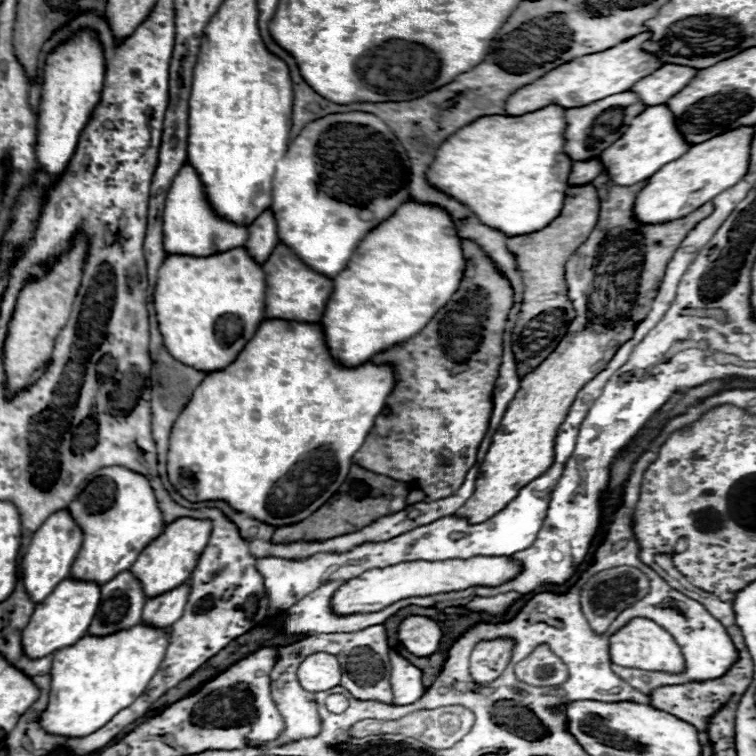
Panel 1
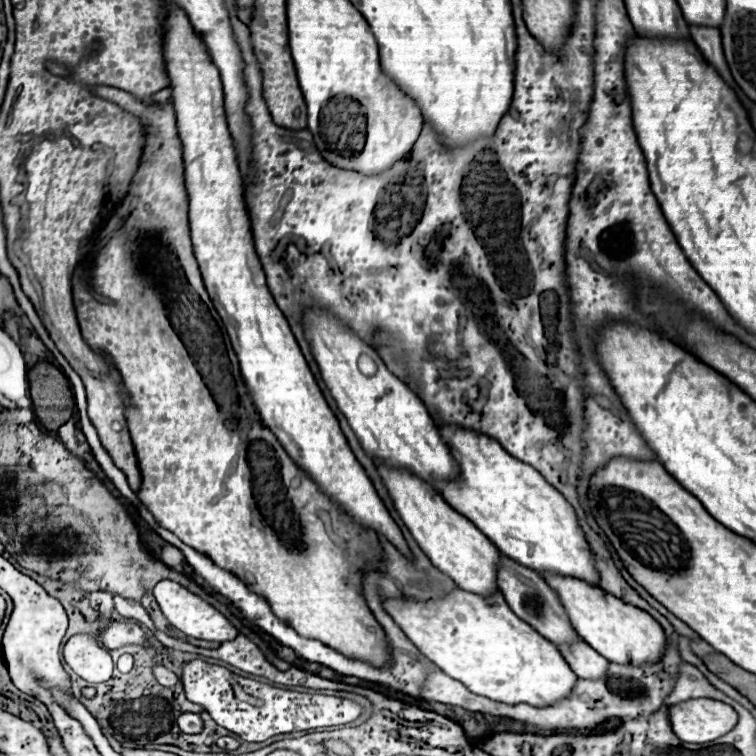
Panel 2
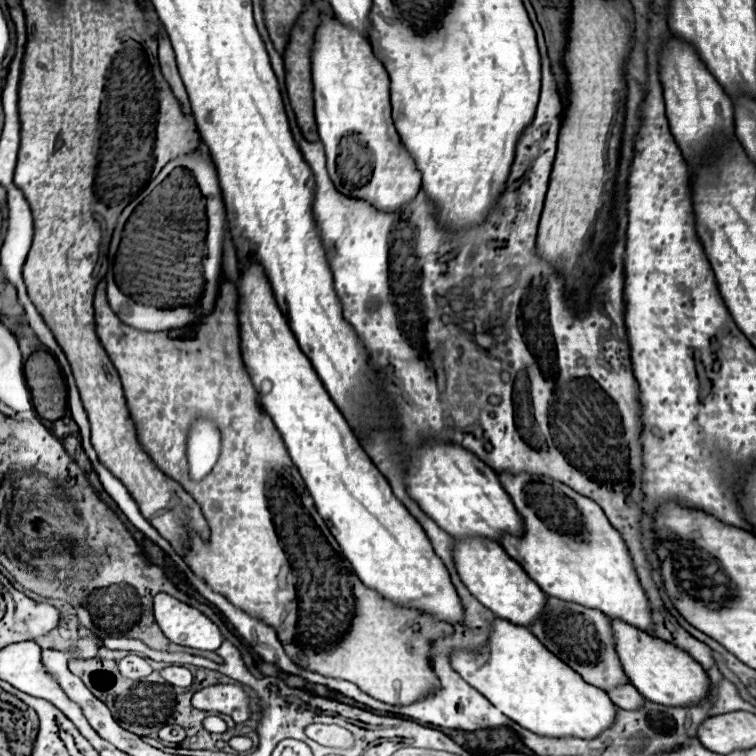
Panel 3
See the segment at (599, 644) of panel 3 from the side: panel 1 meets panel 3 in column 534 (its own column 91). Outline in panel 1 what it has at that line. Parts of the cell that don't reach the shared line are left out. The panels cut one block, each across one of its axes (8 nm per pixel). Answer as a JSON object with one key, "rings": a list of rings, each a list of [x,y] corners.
{"rings":[[[122,572],[112,584],[100,588],[100,606],[88,626],[88,634],[108,636],[140,624],[144,602],[140,582],[130,572]]]}

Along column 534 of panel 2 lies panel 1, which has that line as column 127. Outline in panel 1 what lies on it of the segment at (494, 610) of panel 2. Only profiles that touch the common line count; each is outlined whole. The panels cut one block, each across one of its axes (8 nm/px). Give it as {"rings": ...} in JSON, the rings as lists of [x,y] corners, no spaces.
{"rings":[[[138,624],[130,630],[96,638],[96,636],[84,636],[72,648],[62,648],[54,654],[52,668],[50,668],[50,698],[46,710],[40,714],[40,726],[48,734],[68,736],[68,738],[82,738],[96,730],[100,730],[104,724],[112,720],[122,708],[128,708],[144,690],[146,684],[152,680],[156,670],[160,668],[160,662],[164,660],[164,652],[168,648],[168,632],[156,630],[144,624]]]}

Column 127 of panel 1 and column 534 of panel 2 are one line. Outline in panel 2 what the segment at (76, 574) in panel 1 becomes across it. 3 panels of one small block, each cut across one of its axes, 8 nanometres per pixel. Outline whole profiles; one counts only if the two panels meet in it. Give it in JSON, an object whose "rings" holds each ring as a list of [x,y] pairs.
{"rings":[[[436,422],[436,424],[438,424],[438,428],[442,428],[440,434],[442,434],[444,442],[450,444],[450,452],[462,470],[462,476],[456,482],[436,484],[436,488],[440,490],[444,500],[454,510],[458,510],[462,516],[472,520],[498,546],[498,550],[504,556],[512,558],[514,562],[518,562],[530,570],[536,570],[536,572],[552,572],[558,576],[572,576],[572,578],[584,580],[592,586],[600,586],[600,574],[596,570],[596,556],[590,550],[590,544],[578,524],[574,508],[552,484],[548,484],[544,480],[544,476],[536,468],[530,468],[528,464],[508,456],[508,452],[504,452],[504,448],[500,448],[500,444],[496,444],[496,440],[492,440],[488,436],[478,436],[476,432],[464,430],[464,428],[448,428],[440,422]]]}

